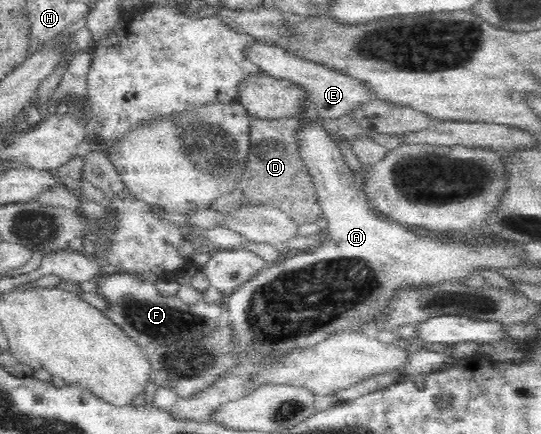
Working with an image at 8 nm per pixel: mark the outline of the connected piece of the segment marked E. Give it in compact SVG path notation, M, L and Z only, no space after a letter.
M259 41L258 44L252 46L250 57L253 62L263 68L263 72L266 75L291 80L305 88L310 104L313 107L313 112L318 118L341 118L361 107L372 98L367 86L362 81L348 77L338 70L330 70L327 66L320 66L318 63L298 58L298 55L291 55L289 52L282 50L282 47L270 46Z

